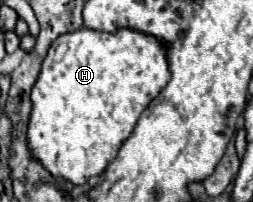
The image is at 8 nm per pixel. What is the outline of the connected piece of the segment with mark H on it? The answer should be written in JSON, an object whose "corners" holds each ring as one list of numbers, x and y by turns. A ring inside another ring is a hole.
{"corners":[[80,28,68,34,62,34,60,38,56,38,42,62,42,72,40,78,36,82,36,86,32,88,32,114,30,114,30,124,28,124,28,146,34,154,36,160,40,160,44,164,44,168,54,174,56,178,64,178,70,184,84,184,88,182,90,176,102,174,106,170,106,166,112,162,112,158,116,158,120,146,124,144,124,140,132,134,140,114,146,110,146,106,160,94,160,90,168,84,170,80,170,68,168,68,168,44,164,44,162,40,158,40,152,34,144,34,132,28,120,28,114,34,110,32,100,32,100,30,92,30,92,28]]}

